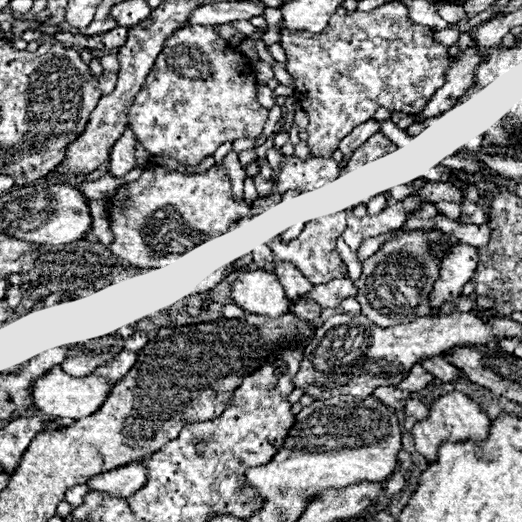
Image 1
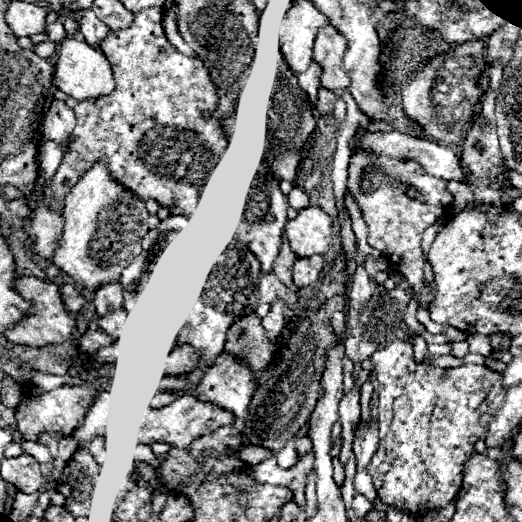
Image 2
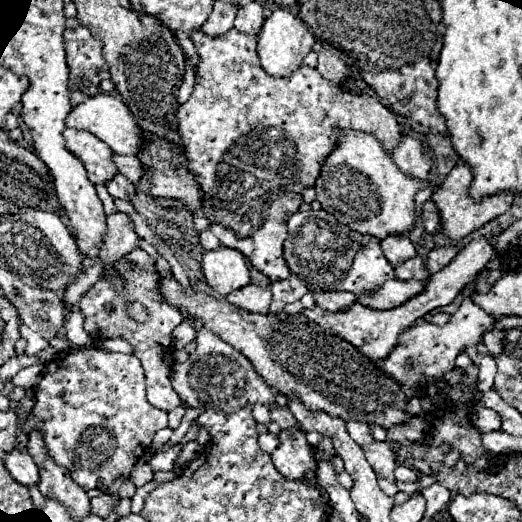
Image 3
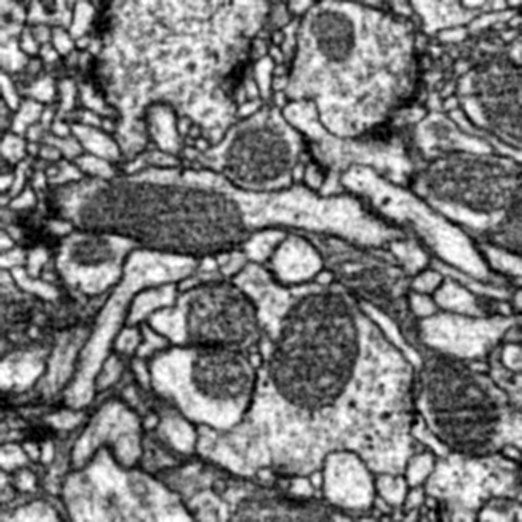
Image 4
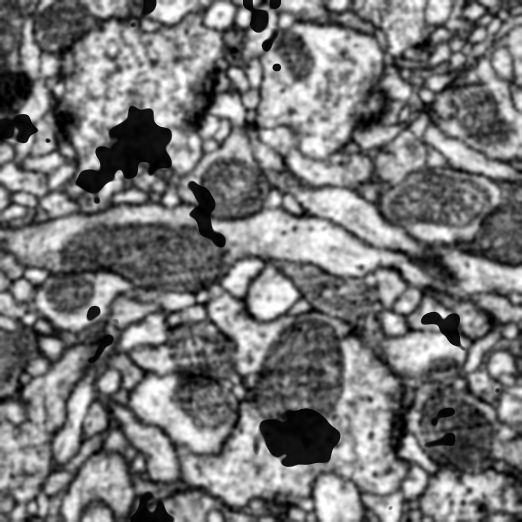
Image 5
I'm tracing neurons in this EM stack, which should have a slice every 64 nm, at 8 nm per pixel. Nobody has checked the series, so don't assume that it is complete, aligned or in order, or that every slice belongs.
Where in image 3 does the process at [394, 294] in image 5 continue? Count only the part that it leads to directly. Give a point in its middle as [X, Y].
[121, 235]

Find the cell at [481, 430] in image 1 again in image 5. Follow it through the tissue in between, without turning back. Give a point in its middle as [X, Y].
[103, 479]

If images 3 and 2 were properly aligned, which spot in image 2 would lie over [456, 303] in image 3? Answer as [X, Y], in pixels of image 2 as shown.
[99, 387]

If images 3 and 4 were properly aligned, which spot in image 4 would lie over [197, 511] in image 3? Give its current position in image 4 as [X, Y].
[218, 27]

